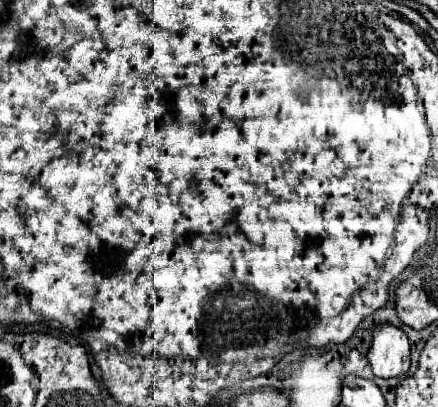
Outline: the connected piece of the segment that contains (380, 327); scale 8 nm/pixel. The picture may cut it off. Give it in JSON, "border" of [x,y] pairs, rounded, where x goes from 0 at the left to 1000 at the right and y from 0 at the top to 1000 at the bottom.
{"border":[[[861,796],[852,811],[852,845],[842,855],[842,889],[852,919],[865,929],[916,924],[934,909],[934,835],[920,811],[897,796]]]}

